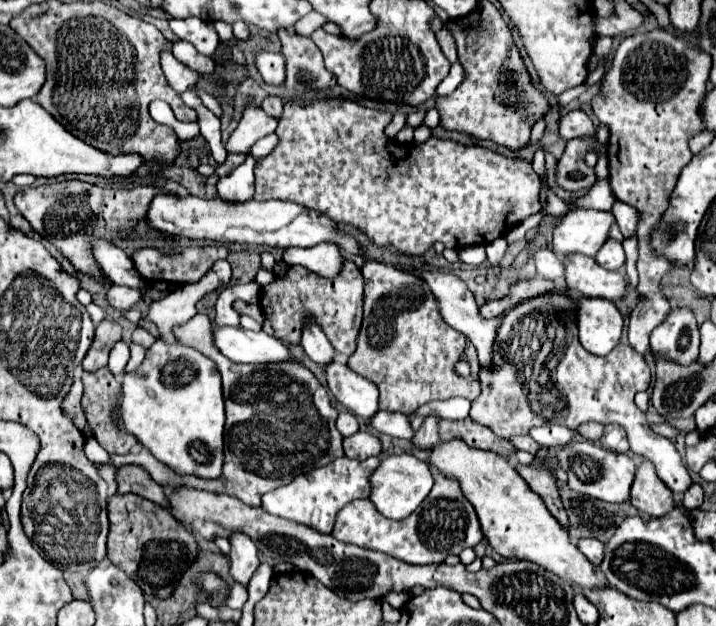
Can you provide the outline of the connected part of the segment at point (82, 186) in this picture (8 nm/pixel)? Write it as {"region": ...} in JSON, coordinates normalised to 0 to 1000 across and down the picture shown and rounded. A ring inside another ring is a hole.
{"region":[[[89,288],[81,294],[67,297],[42,297],[36,304],[28,304],[20,313],[20,326],[28,335],[28,342],[42,355],[42,361],[59,374],[64,383],[70,383],[87,409],[98,415],[103,431],[123,438],[142,457],[154,457],[148,438],[142,438],[142,425],[131,419],[131,406],[126,399],[126,380],[148,380],[151,387],[173,387],[182,380],[182,371],[190,364],[193,355],[204,355],[204,335],[209,332],[209,323],[221,310],[237,310],[229,300],[215,297],[190,297],[190,300],[156,300],[156,297],[134,297],[126,291],[112,288]],[[142,339],[151,339],[145,345]],[[56,355],[56,367],[53,367]]]}

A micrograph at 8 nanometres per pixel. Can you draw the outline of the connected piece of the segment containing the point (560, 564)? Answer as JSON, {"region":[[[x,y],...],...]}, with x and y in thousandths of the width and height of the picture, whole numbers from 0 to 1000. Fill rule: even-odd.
{"region":[[[631,700],[631,706],[615,706],[606,712],[598,735],[615,757],[642,773],[645,789],[668,821],[676,859],[698,888],[712,895],[740,895],[813,939],[849,936],[832,920],[832,904],[844,891],[844,869],[832,859],[810,859],[804,875],[793,856],[793,847],[768,821],[768,815],[763,815],[757,796],[740,783],[735,767],[707,732],[690,722],[662,719],[651,712],[645,700]]]}

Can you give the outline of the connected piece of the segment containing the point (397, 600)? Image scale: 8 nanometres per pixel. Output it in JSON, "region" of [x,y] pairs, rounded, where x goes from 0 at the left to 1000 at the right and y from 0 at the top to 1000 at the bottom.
{"region":[[[543,946],[536,952],[535,958],[541,960],[547,970],[553,973],[561,971],[573,957],[570,946]]]}

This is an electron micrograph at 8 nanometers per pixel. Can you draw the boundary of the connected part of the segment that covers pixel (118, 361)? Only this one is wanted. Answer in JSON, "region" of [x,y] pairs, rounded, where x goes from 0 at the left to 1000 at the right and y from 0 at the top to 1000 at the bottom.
{"region":[[[168,543],[168,546],[154,559],[151,591],[165,604],[165,601],[173,594],[173,588],[176,588],[179,575],[182,575],[182,556],[179,556],[179,550],[176,550],[176,546],[170,546],[170,543]]]}

